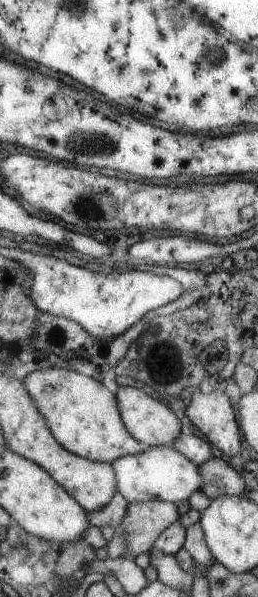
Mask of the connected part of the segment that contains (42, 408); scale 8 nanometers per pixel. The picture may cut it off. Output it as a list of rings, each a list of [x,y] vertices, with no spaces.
[[[49,368],[30,373],[21,382],[23,382],[24,388],[31,400],[33,400],[37,411],[42,418],[45,418],[45,423],[53,439],[67,452],[92,462],[111,465],[120,457],[143,453],[149,448],[147,445],[135,441],[127,433],[125,426],[122,424],[114,395],[105,386],[102,386],[99,381],[86,378],[74,371]]]

